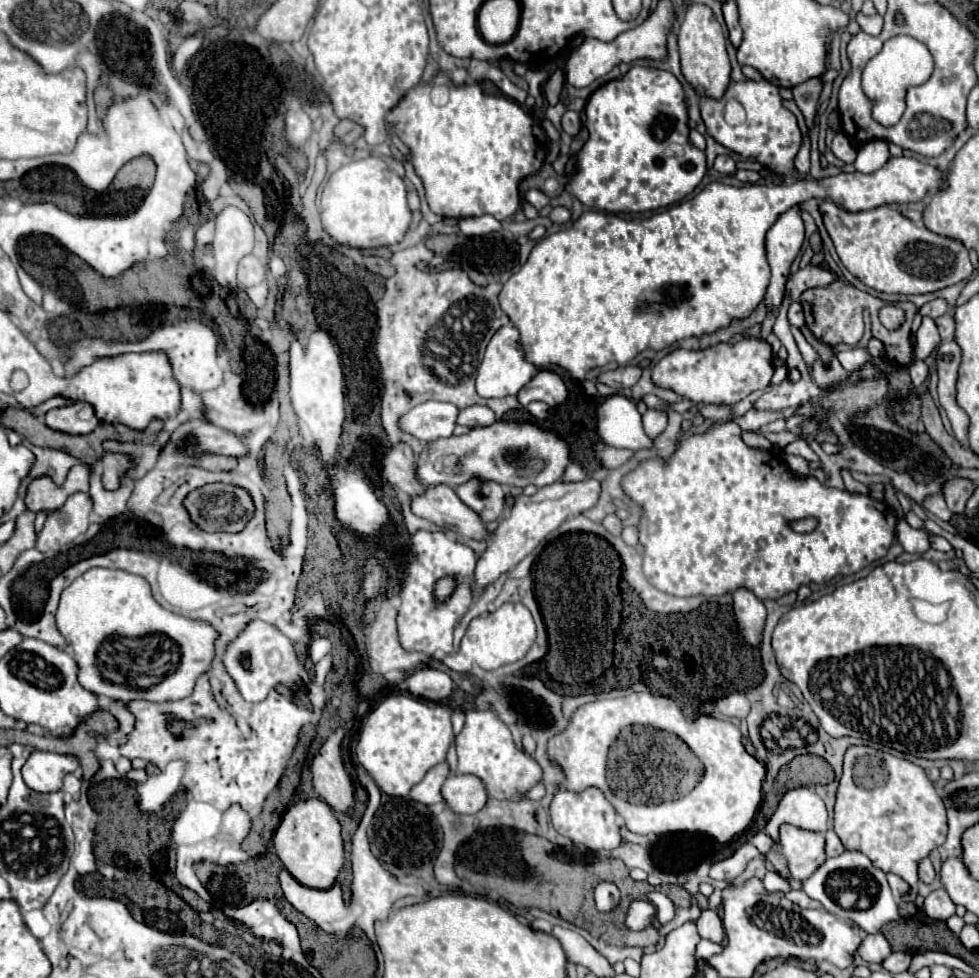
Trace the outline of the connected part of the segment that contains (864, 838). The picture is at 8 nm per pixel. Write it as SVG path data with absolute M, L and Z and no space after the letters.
M853 745L847 749L843 761L835 803L835 833L845 849L865 853L875 867L907 881L909 891L899 903L915 903L919 887L917 865L931 853L931 849L945 843L945 805L941 803L933 781L919 765L865 745Z

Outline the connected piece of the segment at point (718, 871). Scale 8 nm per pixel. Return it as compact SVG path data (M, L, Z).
M745 843L745 845L741 845L731 857L713 863L713 867L711 867L711 871L709 871L709 877L715 879L715 881L735 879L737 875L741 875L741 873L745 871L747 863L749 863L751 859L755 859L757 855L759 855L757 847L753 847L751 843Z

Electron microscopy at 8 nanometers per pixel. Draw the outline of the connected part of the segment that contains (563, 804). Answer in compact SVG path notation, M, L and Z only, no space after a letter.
M559 787L553 795L553 803L551 803L551 819L553 819L553 827L569 837L573 843L585 845L589 849L599 849L599 851L611 851L621 843L621 835L619 835L619 817L615 813L615 809L611 807L611 803L605 799L605 795L597 789L597 787L589 787L585 791L569 791L565 787Z

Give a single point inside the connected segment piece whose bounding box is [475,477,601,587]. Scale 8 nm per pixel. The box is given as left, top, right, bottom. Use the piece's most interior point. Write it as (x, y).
(532, 518)

